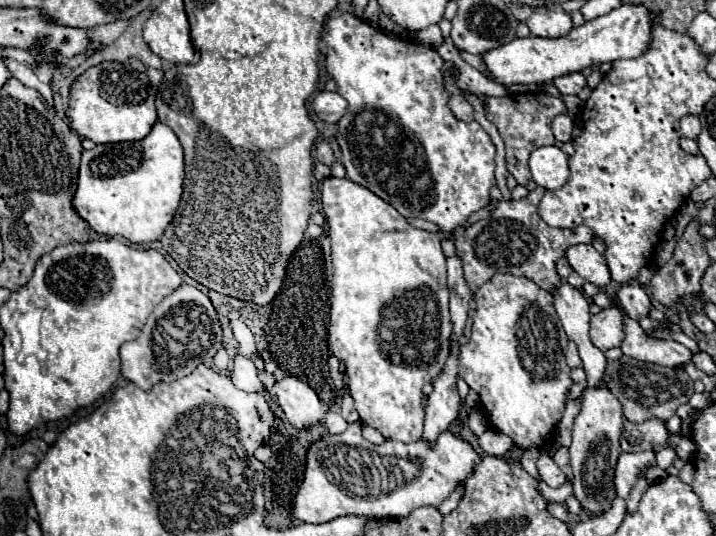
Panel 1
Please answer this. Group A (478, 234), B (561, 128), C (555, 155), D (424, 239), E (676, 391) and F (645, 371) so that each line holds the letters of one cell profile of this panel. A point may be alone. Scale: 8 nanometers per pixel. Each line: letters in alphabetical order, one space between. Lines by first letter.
A
B
C
D
E F

